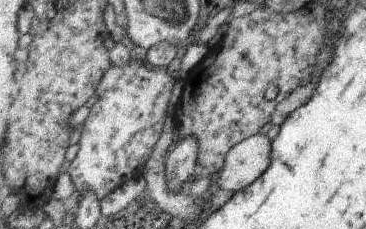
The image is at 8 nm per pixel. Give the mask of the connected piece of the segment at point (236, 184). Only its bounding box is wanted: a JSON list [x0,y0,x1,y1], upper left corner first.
[220,134,272,192]

